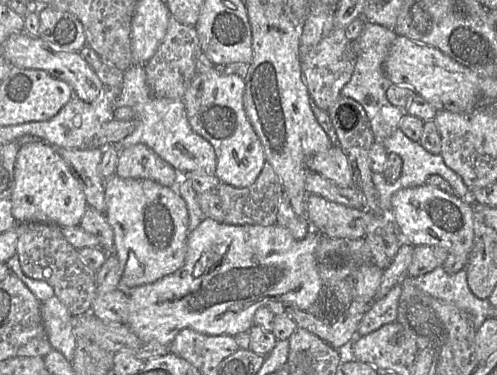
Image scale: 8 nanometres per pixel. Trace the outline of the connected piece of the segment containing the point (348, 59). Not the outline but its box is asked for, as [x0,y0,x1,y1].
[303,27,356,111]

